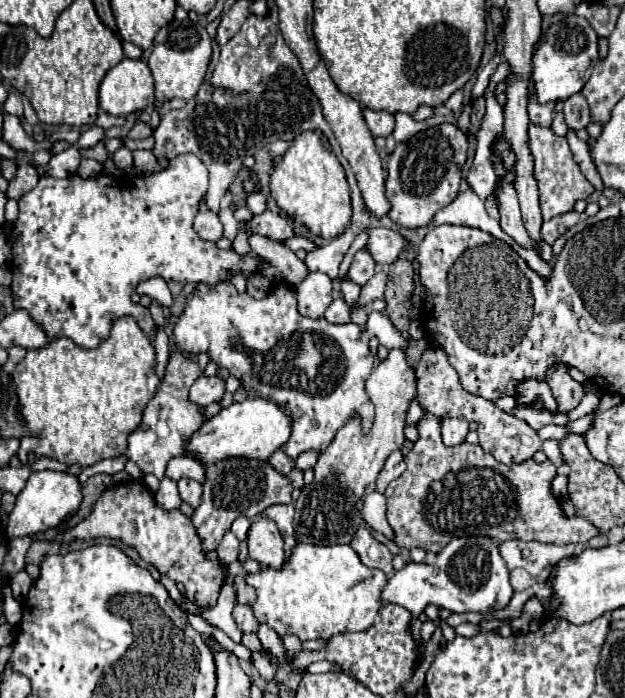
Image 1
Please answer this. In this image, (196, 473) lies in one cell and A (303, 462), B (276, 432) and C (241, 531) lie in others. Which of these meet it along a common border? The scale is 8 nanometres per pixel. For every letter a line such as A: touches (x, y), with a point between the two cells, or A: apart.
A: apart
B: touches (195, 458)
C: apart

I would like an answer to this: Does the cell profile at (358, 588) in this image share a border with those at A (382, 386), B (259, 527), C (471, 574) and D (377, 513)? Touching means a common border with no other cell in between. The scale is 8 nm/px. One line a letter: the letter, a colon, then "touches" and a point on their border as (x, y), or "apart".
A: touches (322, 544)
B: touches (273, 567)
C: touches (382, 590)
D: apart

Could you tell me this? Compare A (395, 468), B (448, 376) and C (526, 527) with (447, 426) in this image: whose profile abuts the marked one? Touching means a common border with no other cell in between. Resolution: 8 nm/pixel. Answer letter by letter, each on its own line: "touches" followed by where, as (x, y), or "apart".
A: apart
B: touches (455, 417)
C: touches (442, 440)

